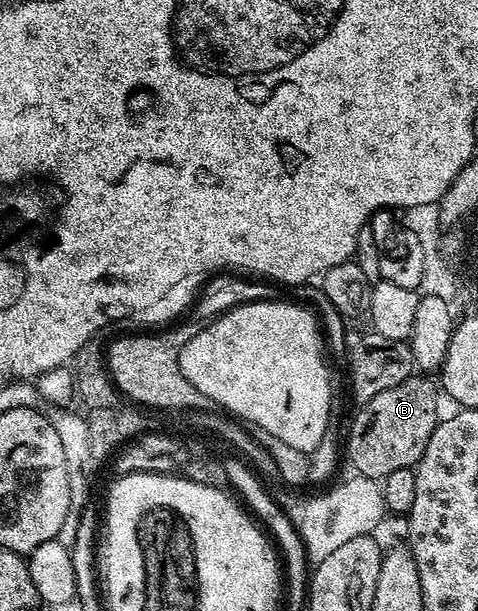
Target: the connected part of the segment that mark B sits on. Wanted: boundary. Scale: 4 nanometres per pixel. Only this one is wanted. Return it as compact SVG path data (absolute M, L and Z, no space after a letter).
M410 376L395 388L383 388L360 407L349 430L349 446L347 442L347 462L349 458L360 477L383 480L391 472L399 472L399 468L416 467L439 421L439 386L429 378L432 377Z

